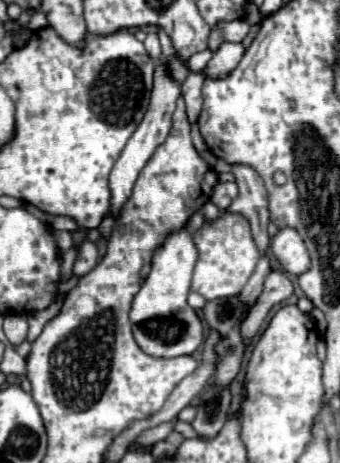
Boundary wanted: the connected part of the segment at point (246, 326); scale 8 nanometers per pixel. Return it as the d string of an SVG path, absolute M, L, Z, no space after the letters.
M270 270L270 274L268 274L266 280L264 280L264 290L262 290L262 294L258 296L256 304L252 306L248 318L242 322L240 332L242 332L242 342L244 342L244 346L248 346L248 344L252 342L254 334L258 332L258 328L260 328L260 324L264 322L266 314L270 312L270 308L272 308L274 304L278 304L278 302L290 298L292 292L294 292L294 286L292 286L290 278L288 278L284 272Z

